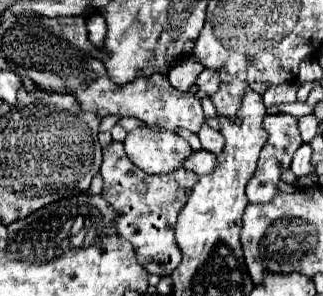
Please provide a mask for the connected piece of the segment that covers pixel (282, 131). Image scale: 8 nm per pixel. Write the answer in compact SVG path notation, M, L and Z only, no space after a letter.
M279 114L279 116L267 116L265 118L265 130L269 132L269 140L261 150L261 158L257 164L257 170L251 178L251 182L247 184L247 198L249 202L257 204L257 202L271 202L275 198L277 190L277 182L281 180L281 172L285 168L289 168L291 158L295 154L295 150L303 144L301 136L299 136L299 128L297 128L297 118L289 116L289 114Z

